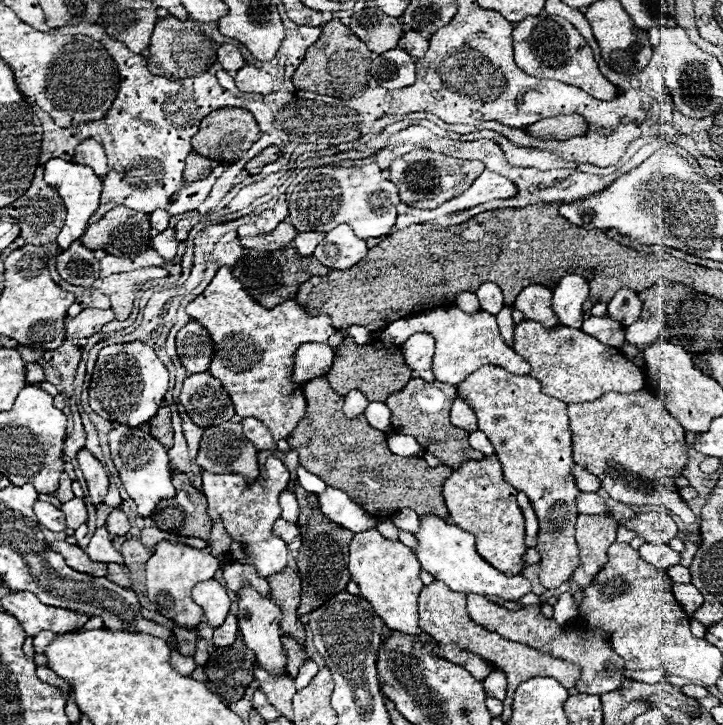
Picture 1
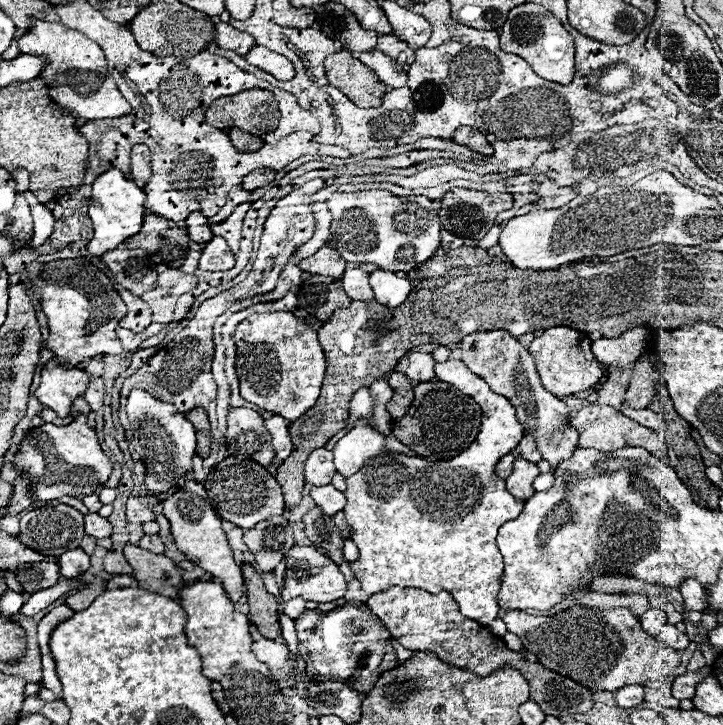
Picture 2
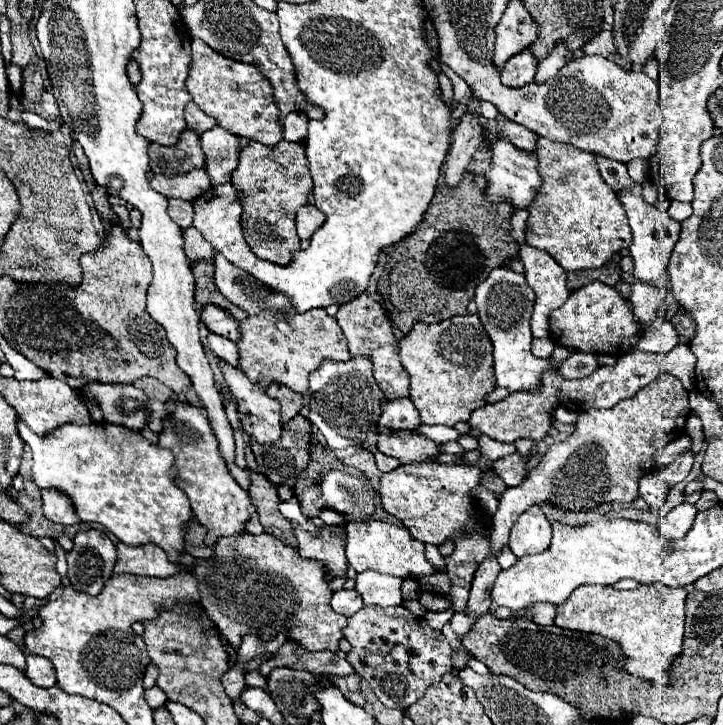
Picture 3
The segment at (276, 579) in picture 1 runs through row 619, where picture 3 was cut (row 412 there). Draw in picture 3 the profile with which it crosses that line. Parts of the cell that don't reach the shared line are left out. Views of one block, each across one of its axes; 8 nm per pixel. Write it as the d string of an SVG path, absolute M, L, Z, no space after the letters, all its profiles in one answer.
M272 384L272 388L266 390L266 394L280 402L282 406L282 424L288 424L300 410L302 410L302 394L292 392L290 388L284 388L282 384Z

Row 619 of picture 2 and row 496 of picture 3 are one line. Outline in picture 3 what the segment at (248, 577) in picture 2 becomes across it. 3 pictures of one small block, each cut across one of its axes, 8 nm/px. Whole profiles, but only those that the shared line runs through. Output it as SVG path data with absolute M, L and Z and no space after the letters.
M250 472L250 500L258 510L258 518L264 526L266 534L276 536L278 540L282 540L284 544L296 548L296 538L294 538L294 528L292 522L286 520L280 510L278 510L278 494L276 494L276 486L270 484L264 476L260 476L258 472Z

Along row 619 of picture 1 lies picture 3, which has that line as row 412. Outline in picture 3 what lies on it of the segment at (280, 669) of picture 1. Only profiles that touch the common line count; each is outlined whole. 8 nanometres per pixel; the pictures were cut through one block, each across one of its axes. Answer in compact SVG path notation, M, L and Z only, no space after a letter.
M218 360L218 368L224 376L224 384L230 388L238 416L242 422L242 430L254 438L258 444L272 444L280 438L280 404L266 396L264 390L256 388L244 372L230 366L224 360Z

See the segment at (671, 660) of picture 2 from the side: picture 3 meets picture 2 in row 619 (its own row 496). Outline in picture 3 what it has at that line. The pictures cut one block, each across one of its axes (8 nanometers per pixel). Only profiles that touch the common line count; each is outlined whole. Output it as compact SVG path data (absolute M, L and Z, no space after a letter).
M672 374L658 376L632 398L620 400L612 408L580 412L576 430L564 442L552 444L540 464L526 476L520 486L506 488L502 494L498 512L494 514L490 526L490 556L478 566L474 574L466 610L454 614L450 620L450 626L458 638L462 640L472 630L472 624L490 610L490 590L498 572L502 570L496 558L508 544L514 522L522 512L526 512L528 506L550 500L564 510L584 510L602 502L632 502L638 496L638 480L644 474L650 474L654 466L652 456L668 442L684 434L688 414L688 392Z

